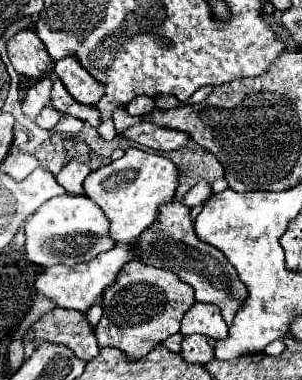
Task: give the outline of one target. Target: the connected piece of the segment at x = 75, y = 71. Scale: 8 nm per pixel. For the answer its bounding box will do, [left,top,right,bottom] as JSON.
[54,55,104,105]

